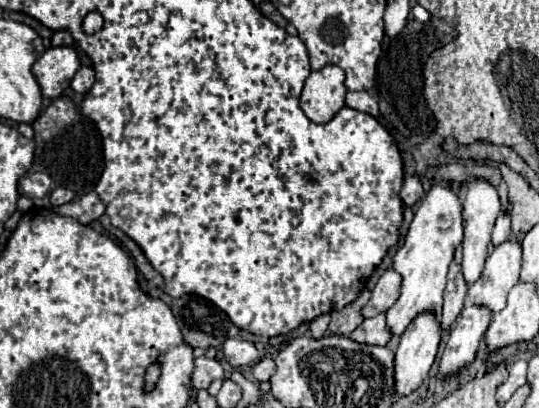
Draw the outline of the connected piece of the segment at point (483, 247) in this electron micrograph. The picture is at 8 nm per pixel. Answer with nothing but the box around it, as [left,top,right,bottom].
[462,177,500,285]

